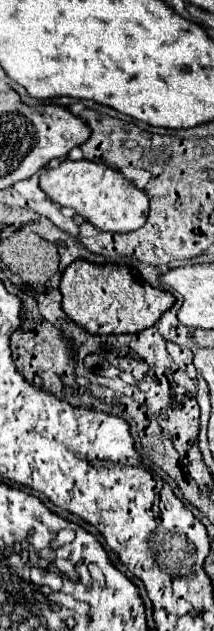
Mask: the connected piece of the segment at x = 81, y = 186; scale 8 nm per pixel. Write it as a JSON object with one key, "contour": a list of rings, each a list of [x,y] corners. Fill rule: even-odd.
{"contour":[[[63,160],[57,168],[41,174],[41,188],[59,206],[71,206],[93,226],[107,232],[131,232],[145,224],[149,212],[149,198],[143,190],[123,178],[121,172],[91,160]]]}

